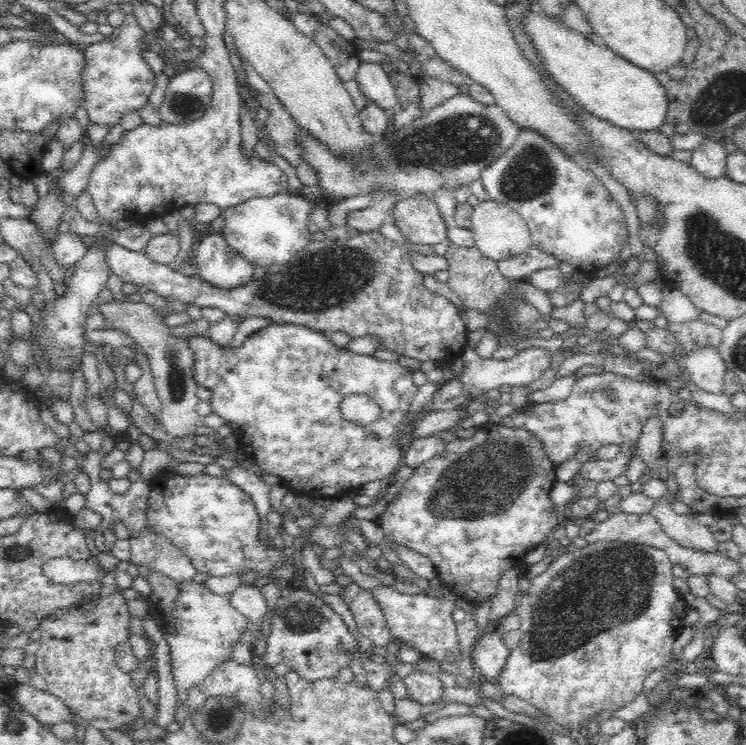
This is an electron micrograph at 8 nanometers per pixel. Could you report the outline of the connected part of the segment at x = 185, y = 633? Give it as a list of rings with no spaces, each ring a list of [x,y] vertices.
[[[186,582],[177,584],[180,591],[175,607],[171,610],[171,620],[173,620],[173,631],[164,631],[164,640],[168,643],[170,651],[171,673],[174,679],[174,686],[177,692],[187,692],[200,684],[204,678],[210,676],[210,672],[224,662],[230,660],[232,647],[240,640],[242,633],[246,632],[246,617],[232,606],[228,597],[213,594],[205,584],[196,582]]]

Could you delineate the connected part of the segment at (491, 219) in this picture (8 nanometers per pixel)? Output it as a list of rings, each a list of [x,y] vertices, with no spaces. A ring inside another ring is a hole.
[[[487,198],[473,208],[471,222],[472,226],[469,230],[472,232],[474,245],[490,260],[506,260],[518,256],[533,245],[525,220],[506,204]]]

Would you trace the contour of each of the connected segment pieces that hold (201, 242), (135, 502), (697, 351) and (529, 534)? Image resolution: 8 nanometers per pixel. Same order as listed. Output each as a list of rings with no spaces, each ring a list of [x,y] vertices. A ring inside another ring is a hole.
[[[218,232],[198,236],[193,254],[197,276],[210,285],[231,289],[253,279],[255,268],[242,255],[228,248]]]
[[[96,451],[84,454],[84,460],[80,461],[84,466],[84,473],[90,478],[91,488],[87,494],[86,507],[96,514],[100,514],[102,524],[110,524],[120,520],[128,528],[130,538],[138,536],[147,525],[147,501],[151,490],[151,483],[139,479],[133,482],[125,494],[114,494],[109,490],[109,482],[100,478],[102,457]]]
[[[698,346],[684,356],[686,370],[700,390],[719,394],[723,390],[723,378],[727,368],[718,348]]]
[[[488,423],[481,429],[477,429],[472,438],[458,438],[446,443],[446,452],[442,456],[436,456],[412,472],[412,476],[406,480],[404,487],[394,497],[394,501],[389,503],[386,511],[377,519],[376,523],[385,536],[400,546],[405,546],[414,552],[419,552],[427,556],[434,564],[436,575],[441,583],[460,599],[469,601],[475,608],[484,602],[491,602],[499,590],[501,577],[512,568],[518,567],[525,557],[525,553],[536,548],[539,544],[546,543],[546,538],[556,530],[558,513],[552,507],[550,492],[556,482],[556,468],[553,461],[545,454],[545,449],[540,440],[537,440],[530,432],[524,428],[508,428],[503,425]]]

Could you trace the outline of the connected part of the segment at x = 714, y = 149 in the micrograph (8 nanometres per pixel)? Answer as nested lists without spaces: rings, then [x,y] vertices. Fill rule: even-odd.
[[[706,139],[692,151],[689,165],[708,180],[725,176],[727,153],[725,145]]]

